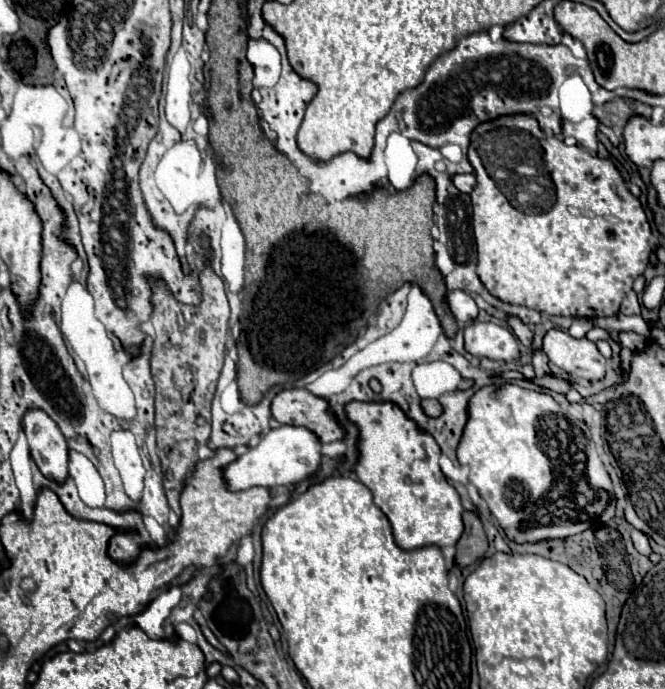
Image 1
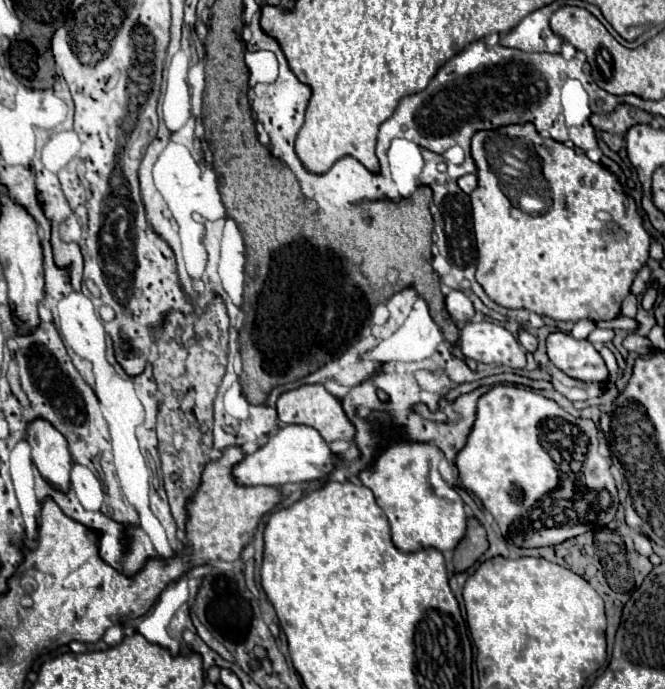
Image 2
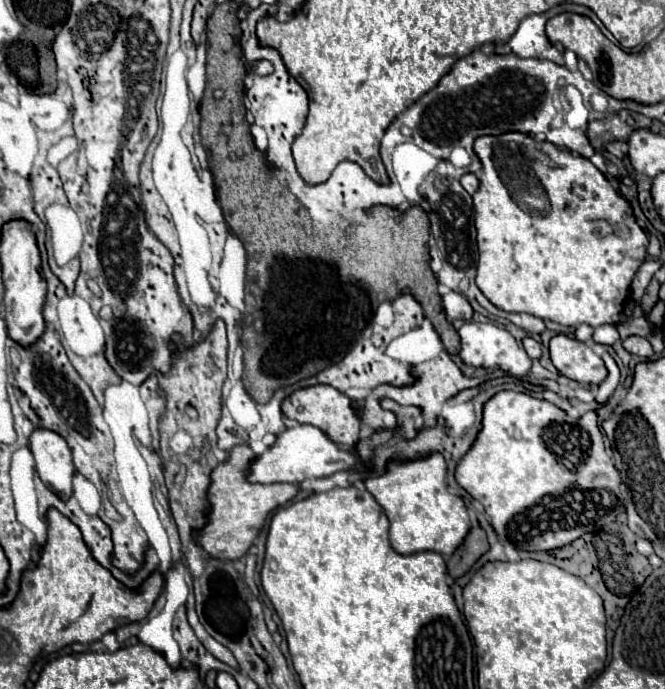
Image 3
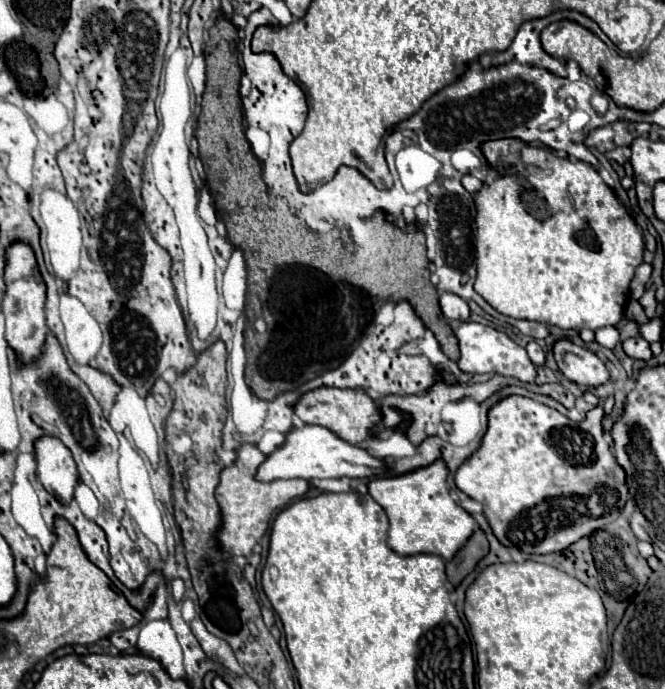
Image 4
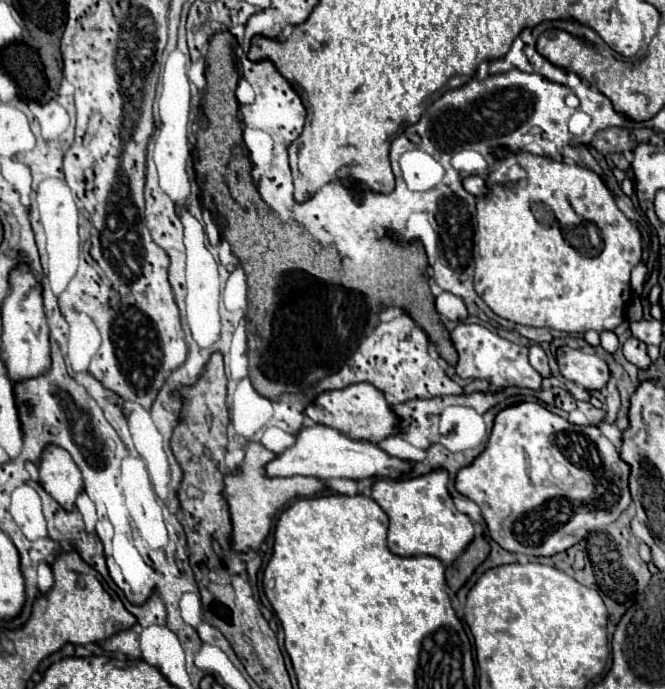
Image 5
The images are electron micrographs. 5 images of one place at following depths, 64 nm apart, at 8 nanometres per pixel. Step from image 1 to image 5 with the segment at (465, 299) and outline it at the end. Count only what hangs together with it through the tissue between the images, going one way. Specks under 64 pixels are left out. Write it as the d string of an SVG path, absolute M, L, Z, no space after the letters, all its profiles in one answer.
M442 292L438 298L436 298L436 310L440 316L452 320L452 322L464 322L468 312L466 312L466 306L462 302L462 298L450 294L450 292Z

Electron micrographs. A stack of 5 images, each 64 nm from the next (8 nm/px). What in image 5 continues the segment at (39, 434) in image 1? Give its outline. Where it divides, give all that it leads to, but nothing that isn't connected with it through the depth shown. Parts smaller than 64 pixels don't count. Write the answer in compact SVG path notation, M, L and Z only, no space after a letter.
M50 446L42 454L40 484L66 512L74 510L76 496L84 490L78 466L70 460L70 454L58 446Z

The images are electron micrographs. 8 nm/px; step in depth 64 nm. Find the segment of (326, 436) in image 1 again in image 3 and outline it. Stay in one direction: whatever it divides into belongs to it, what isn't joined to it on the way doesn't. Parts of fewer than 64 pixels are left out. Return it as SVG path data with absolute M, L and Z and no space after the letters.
M318 384L318 386L296 390L292 396L288 396L284 400L282 410L284 410L286 418L294 418L302 424L312 424L316 428L322 428L338 444L346 444L352 448L358 442L360 424L362 424L360 422L360 410L352 406L352 398L348 398L346 394L342 394L336 388Z

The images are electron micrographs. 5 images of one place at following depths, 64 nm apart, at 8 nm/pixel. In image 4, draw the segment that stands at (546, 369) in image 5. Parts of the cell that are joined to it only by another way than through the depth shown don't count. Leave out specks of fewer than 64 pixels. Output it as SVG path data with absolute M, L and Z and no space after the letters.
M532 340L532 342L528 342L526 350L528 350L528 356L530 356L530 360L532 360L532 364L534 364L534 366L544 366L544 360L546 360L544 350L542 350L534 340Z

